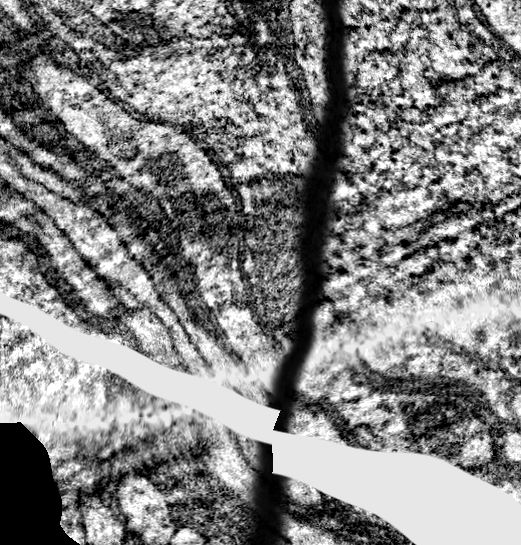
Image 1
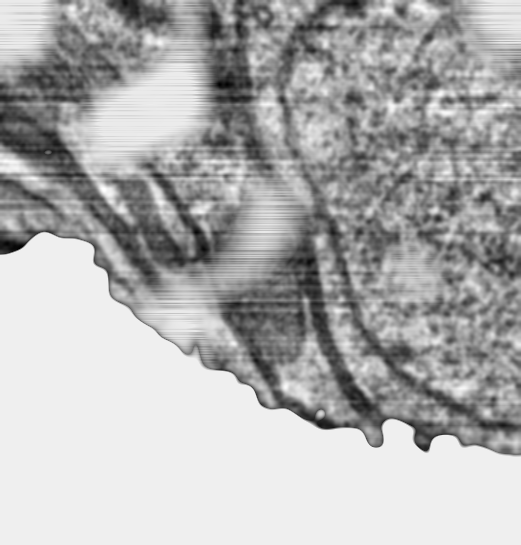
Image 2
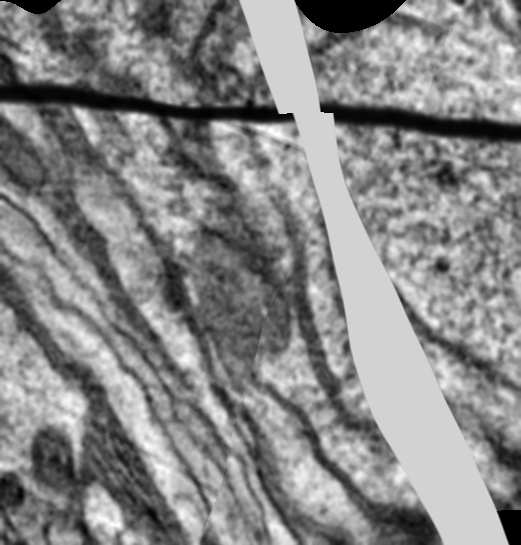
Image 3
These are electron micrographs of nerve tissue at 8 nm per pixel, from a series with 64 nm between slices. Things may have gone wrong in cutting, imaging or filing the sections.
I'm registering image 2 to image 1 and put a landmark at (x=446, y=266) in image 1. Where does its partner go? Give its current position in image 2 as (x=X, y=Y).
(x=453, y=299)

